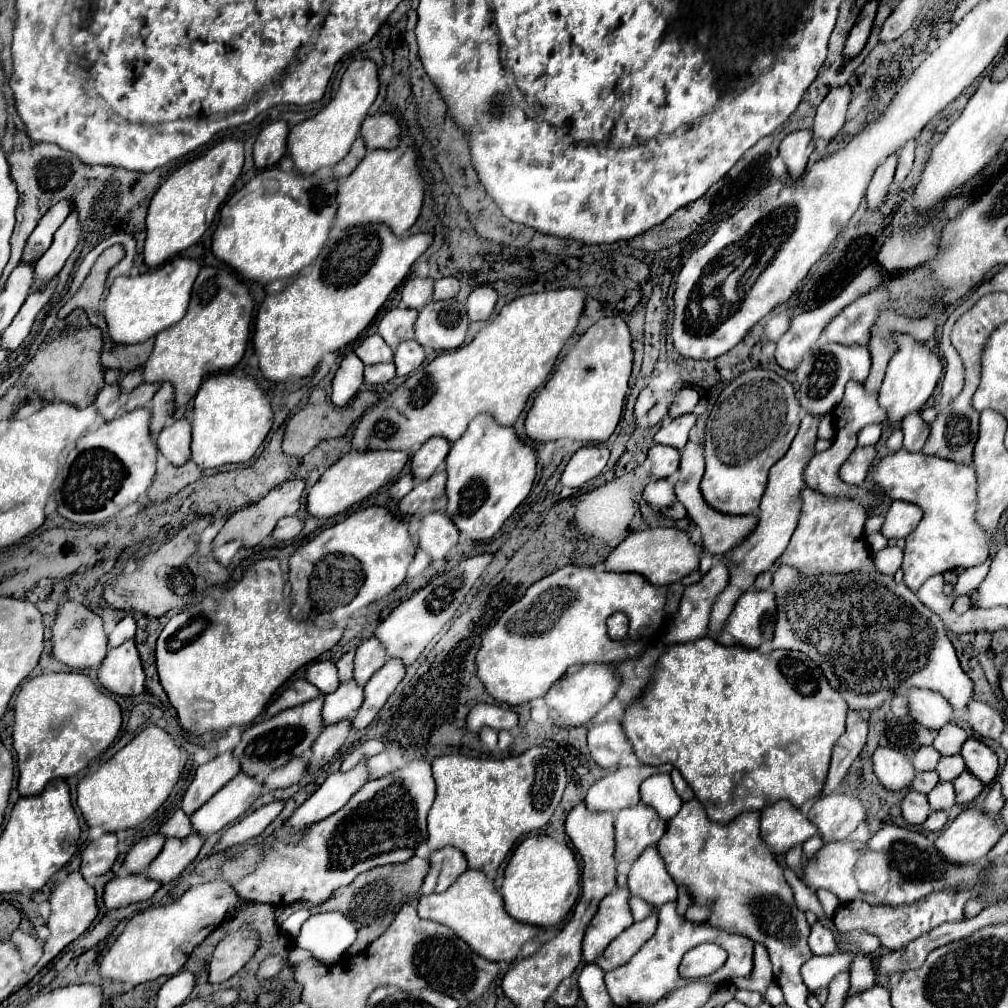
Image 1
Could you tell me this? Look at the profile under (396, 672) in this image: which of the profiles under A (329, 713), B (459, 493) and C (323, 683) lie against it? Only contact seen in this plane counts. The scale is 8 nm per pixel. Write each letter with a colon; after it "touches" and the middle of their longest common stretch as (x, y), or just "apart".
A: touches (360, 704)
B: apart
C: apart

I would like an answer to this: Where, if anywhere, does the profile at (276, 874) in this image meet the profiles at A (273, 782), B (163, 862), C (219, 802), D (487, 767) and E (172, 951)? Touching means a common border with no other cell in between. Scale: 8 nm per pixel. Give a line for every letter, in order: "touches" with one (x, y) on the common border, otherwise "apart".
A: apart
B: apart
C: apart
D: touches (432, 802)
E: touches (235, 893)

